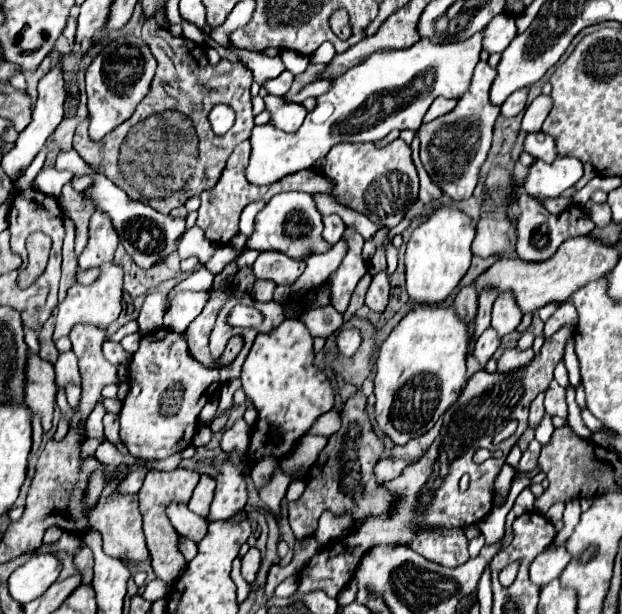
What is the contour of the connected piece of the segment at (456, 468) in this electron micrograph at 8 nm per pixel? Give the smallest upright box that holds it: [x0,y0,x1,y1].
[300,326,572,598]

